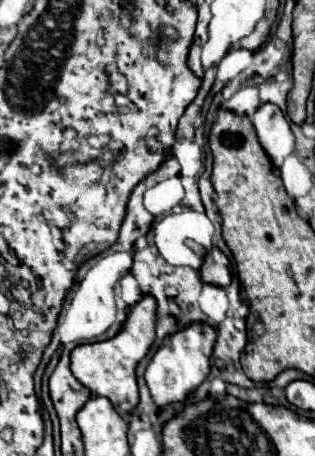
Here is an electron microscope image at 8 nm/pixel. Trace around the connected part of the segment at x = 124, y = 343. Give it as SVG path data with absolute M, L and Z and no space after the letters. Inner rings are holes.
M144 296L130 312L122 326L122 330L98 344L80 344L72 350L72 374L78 382L82 382L94 396L104 396L112 402L114 410L120 416L128 416L138 404L138 384L136 384L136 366L148 354L156 334L156 300L152 296Z

